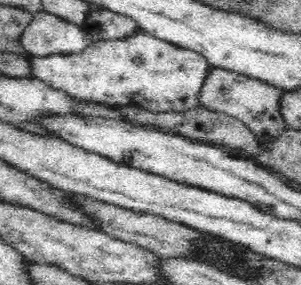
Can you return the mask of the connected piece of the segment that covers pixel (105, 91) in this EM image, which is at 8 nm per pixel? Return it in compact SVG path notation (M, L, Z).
M141 30L122 39L92 41L78 53L32 55L29 61L33 78L70 98L119 108L137 105L156 113L181 113L199 107L199 97L213 67L203 54Z

